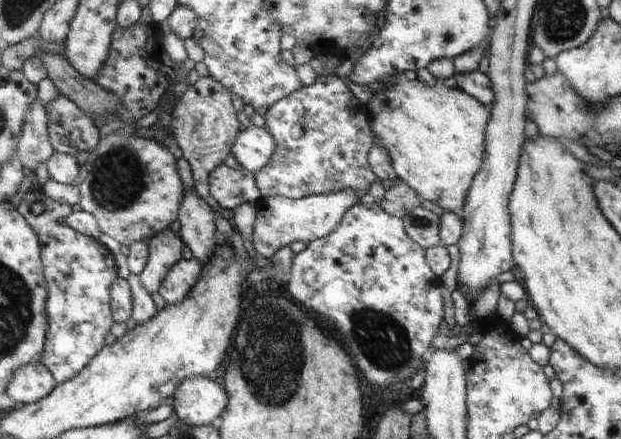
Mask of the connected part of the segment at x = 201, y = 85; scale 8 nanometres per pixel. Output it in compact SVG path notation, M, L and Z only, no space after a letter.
M211 74L201 76L184 93L184 96L175 104L172 115L167 121L172 126L172 131L183 151L183 158L190 165L194 189L213 207L222 205L210 192L209 176L211 172L225 163L225 159L232 153L233 144L237 141L239 127L238 113L235 112L231 92Z

